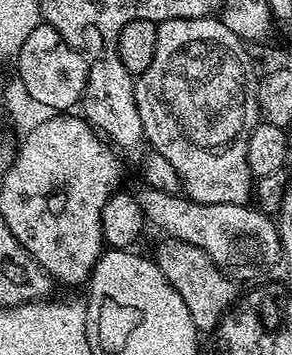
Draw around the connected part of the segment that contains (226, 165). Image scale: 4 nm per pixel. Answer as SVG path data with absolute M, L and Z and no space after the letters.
M206 17L203 19L172 19L157 24L157 36L155 37L155 57L151 57L151 65L143 74L136 76L133 84L133 97L137 106L137 116L143 127L143 139L153 146L152 150L161 155L181 182L181 191L186 200L194 203L206 203L207 205L241 205L246 206L250 202L251 192L255 182L254 176L249 173L249 162L245 159L245 143L243 136L245 127L245 63L241 60L241 47L237 35L231 33L218 18Z

